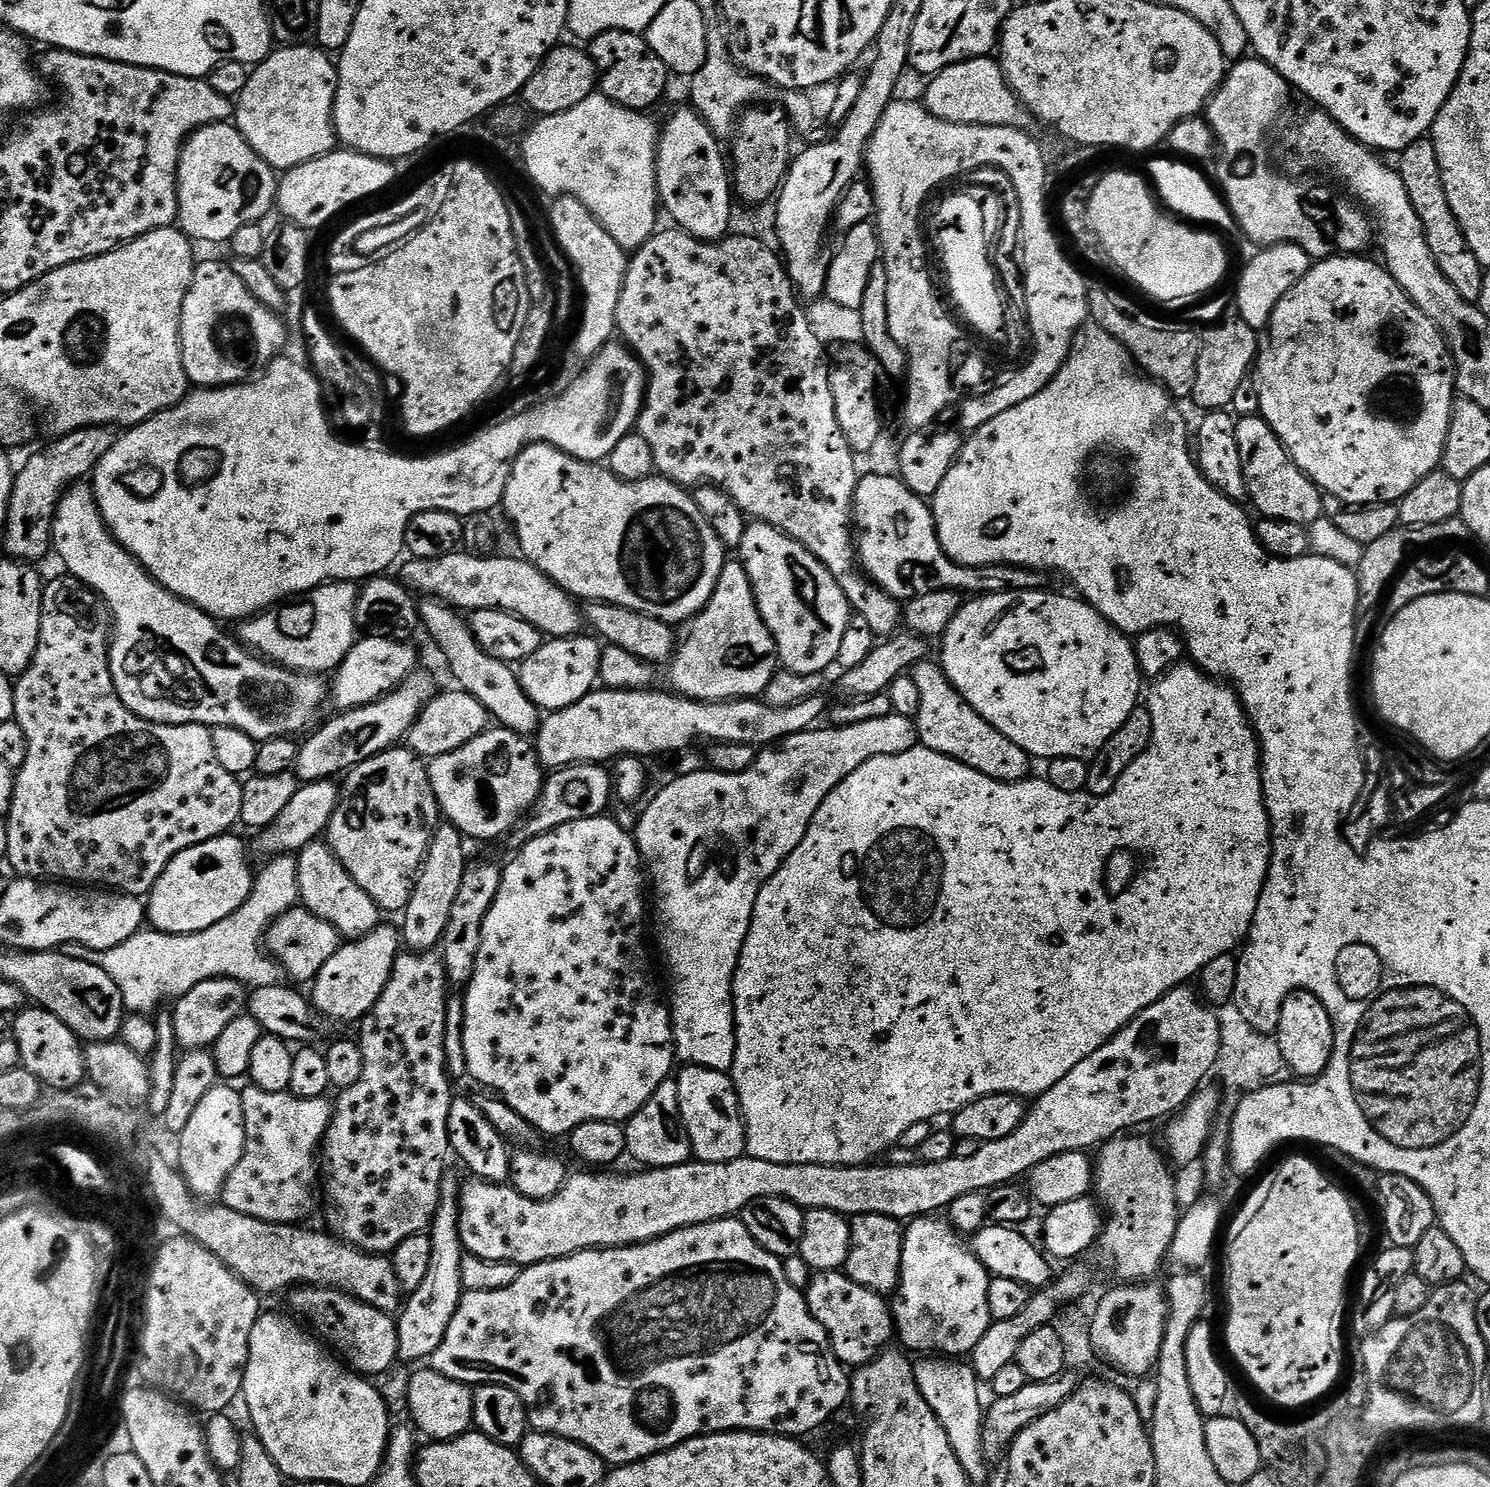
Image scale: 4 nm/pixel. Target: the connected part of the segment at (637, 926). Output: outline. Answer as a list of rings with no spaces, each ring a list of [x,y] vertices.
[[[607,815],[586,818],[578,822],[570,822],[566,826],[558,826],[554,830],[550,830],[541,836],[535,836],[517,851],[521,852],[518,853],[508,865],[506,863],[503,865],[502,871],[504,877],[500,883],[498,894],[494,898],[494,902],[482,922],[482,938],[478,946],[478,958],[476,959],[476,965],[472,971],[472,977],[468,979],[466,991],[463,993],[464,1049],[466,1050],[466,1062],[468,1063],[467,1075],[469,1077],[473,1076],[478,1083],[485,1084],[485,1086],[488,1087],[485,1089],[491,1090],[495,1095],[499,1096],[500,1099],[505,1100],[513,1110],[518,1114],[522,1114],[522,1118],[526,1118],[526,1122],[530,1122],[538,1131],[544,1133],[545,1137],[548,1138],[552,1138],[552,1136],[561,1136],[561,1138],[567,1137],[582,1122],[594,1122],[595,1120],[627,1122],[631,1120],[633,1114],[648,1101],[650,1094],[654,1094],[654,1090],[658,1090],[660,1083],[673,1075],[674,1045],[672,1043],[672,1017],[667,1003],[662,999],[662,996],[656,993],[656,988],[652,985],[652,972],[648,969],[648,956],[644,953],[644,884],[646,888],[646,872],[642,867],[640,850],[636,846],[635,835],[633,835],[629,829],[627,832],[618,821],[608,819],[609,817]]]

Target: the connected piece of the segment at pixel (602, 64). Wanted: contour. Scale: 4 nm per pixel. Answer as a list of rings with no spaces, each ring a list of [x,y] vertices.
[[[610,30],[594,37],[586,51],[596,67],[599,95],[610,98],[615,104],[637,110],[648,110],[651,104],[663,98],[670,71],[661,58],[654,54],[643,35]]]

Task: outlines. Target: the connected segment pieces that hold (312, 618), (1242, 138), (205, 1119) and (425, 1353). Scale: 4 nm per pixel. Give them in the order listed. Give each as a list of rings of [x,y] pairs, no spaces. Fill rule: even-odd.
[[[347,580],[320,584],[291,602],[281,602],[243,621],[239,639],[253,653],[293,672],[331,673],[340,667],[358,639],[357,595],[357,585]]]
[[[1259,58],[1235,61],[1225,71],[1224,81],[1220,83],[1220,89],[1212,95],[1206,109],[1207,122],[1216,136],[1218,156],[1220,152],[1216,176],[1220,179],[1218,188],[1222,199],[1236,219],[1237,229],[1241,233],[1244,231],[1256,246],[1297,244],[1302,246],[1302,250],[1306,250],[1306,254],[1312,257],[1313,261],[1326,260],[1329,256],[1341,254],[1367,253],[1368,243],[1371,240],[1373,243],[1374,240],[1374,224],[1351,199],[1343,195],[1335,196],[1326,185],[1319,184],[1316,180],[1291,180],[1288,176],[1279,176],[1272,165],[1272,156],[1264,145],[1264,139],[1267,138],[1268,131],[1275,126],[1276,119],[1283,114],[1284,107],[1288,104],[1288,92],[1290,93],[1288,81]]]
[[[220,1082],[212,1087],[205,1097],[198,1102],[194,1109],[194,1114],[190,1117],[190,1122],[186,1123],[186,1128],[182,1130],[181,1140],[181,1164],[178,1169],[184,1181],[188,1183],[188,1189],[198,1198],[216,1198],[223,1193],[224,1183],[230,1178],[234,1166],[242,1162],[242,1154],[246,1146],[246,1126],[244,1125],[244,1111],[242,1110],[242,1098],[240,1092],[235,1087],[227,1083]]]
[[[452,1174],[445,1175],[440,1183],[440,1204],[430,1225],[432,1253],[430,1254],[430,1270],[426,1270],[426,1278],[422,1278],[422,1286],[414,1290],[403,1301],[402,1311],[396,1320],[398,1330],[398,1357],[404,1360],[427,1361],[442,1346],[442,1338],[446,1338],[446,1330],[454,1318],[460,1305],[460,1297],[464,1295],[462,1278],[462,1258],[464,1245],[460,1242],[460,1190]]]

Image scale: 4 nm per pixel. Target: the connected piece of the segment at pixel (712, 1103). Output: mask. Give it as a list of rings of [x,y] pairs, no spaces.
[[[693,1064],[681,1067],[681,1069],[680,1076],[678,1072],[675,1077],[678,1086],[678,1106],[688,1141],[692,1147],[693,1157],[701,1164],[725,1164],[734,1162],[738,1157],[745,1155],[744,1113],[740,1110],[740,1099],[736,1088],[732,1085],[731,1075],[709,1068],[699,1068]]]

